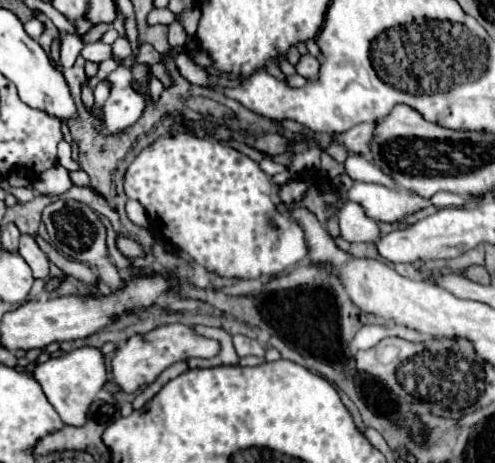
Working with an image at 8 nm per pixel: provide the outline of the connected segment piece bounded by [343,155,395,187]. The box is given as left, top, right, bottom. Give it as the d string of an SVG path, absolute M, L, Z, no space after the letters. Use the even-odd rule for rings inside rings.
M349 155L347 161L343 163L343 169L349 177L353 177L355 181L363 181L363 183L383 183L387 187L393 187L395 183L391 179L387 179L387 175L383 175L381 171L377 171L377 167L369 167L371 161L365 161L361 155Z

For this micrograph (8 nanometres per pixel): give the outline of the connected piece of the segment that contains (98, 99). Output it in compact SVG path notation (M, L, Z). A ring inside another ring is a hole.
M101 81L97 87L95 87L95 115L99 115L101 123L99 123L99 131L103 129L103 105L109 97L109 83L107 81Z

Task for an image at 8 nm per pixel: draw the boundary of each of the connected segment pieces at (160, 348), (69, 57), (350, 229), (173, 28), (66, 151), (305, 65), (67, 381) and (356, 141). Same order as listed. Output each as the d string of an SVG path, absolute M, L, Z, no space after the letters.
M163 325L163 327L153 329L147 335L131 337L123 347L119 347L115 351L113 377L125 393L135 393L143 385L153 383L173 363L187 361L191 357L215 357L219 353L219 349L221 349L219 341L193 335L191 327L187 327L187 325Z
M61 33L61 65L63 67L73 67L81 49L83 49L81 39L77 39L75 35L69 35L69 33Z
M347 201L345 207L339 211L339 227L341 237L351 244L376 242L379 237L377 223L371 217L367 217L365 209L355 201Z
M177 19L175 23L169 25L169 45L171 47L183 47L185 39L187 39L187 33L183 31L183 27L181 27L181 23Z
M61 141L58 145L57 161L68 171L77 171L79 165L72 160L72 147L67 141Z
M303 55L297 65L297 73L309 81L315 81L317 73L319 73L319 61L313 55Z
M79 347L61 357L47 359L45 363L41 363L33 369L33 375L41 383L49 403L55 407L55 411L59 413L63 423L77 425L77 427L87 421L87 411L107 381L103 353L95 347Z
M361 123L361 125L341 133L339 139L349 151L365 155L367 153L367 143L371 143L371 127L375 127L375 123Z

